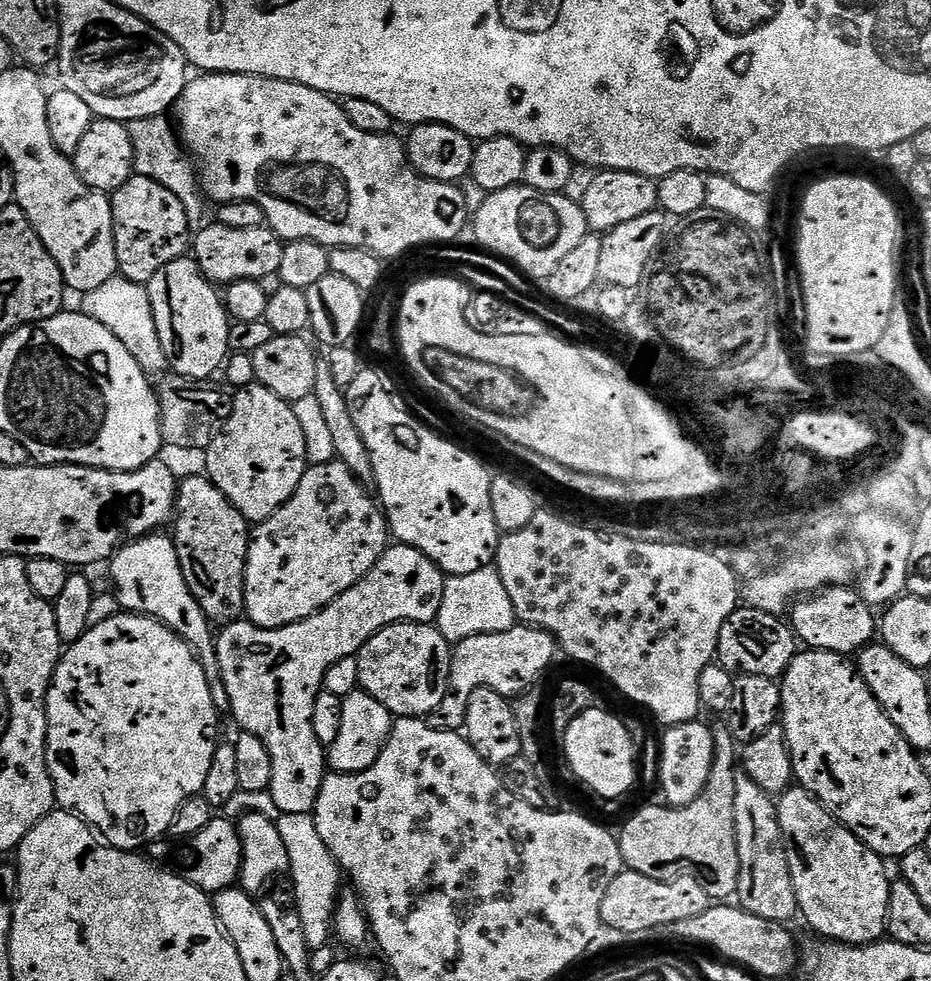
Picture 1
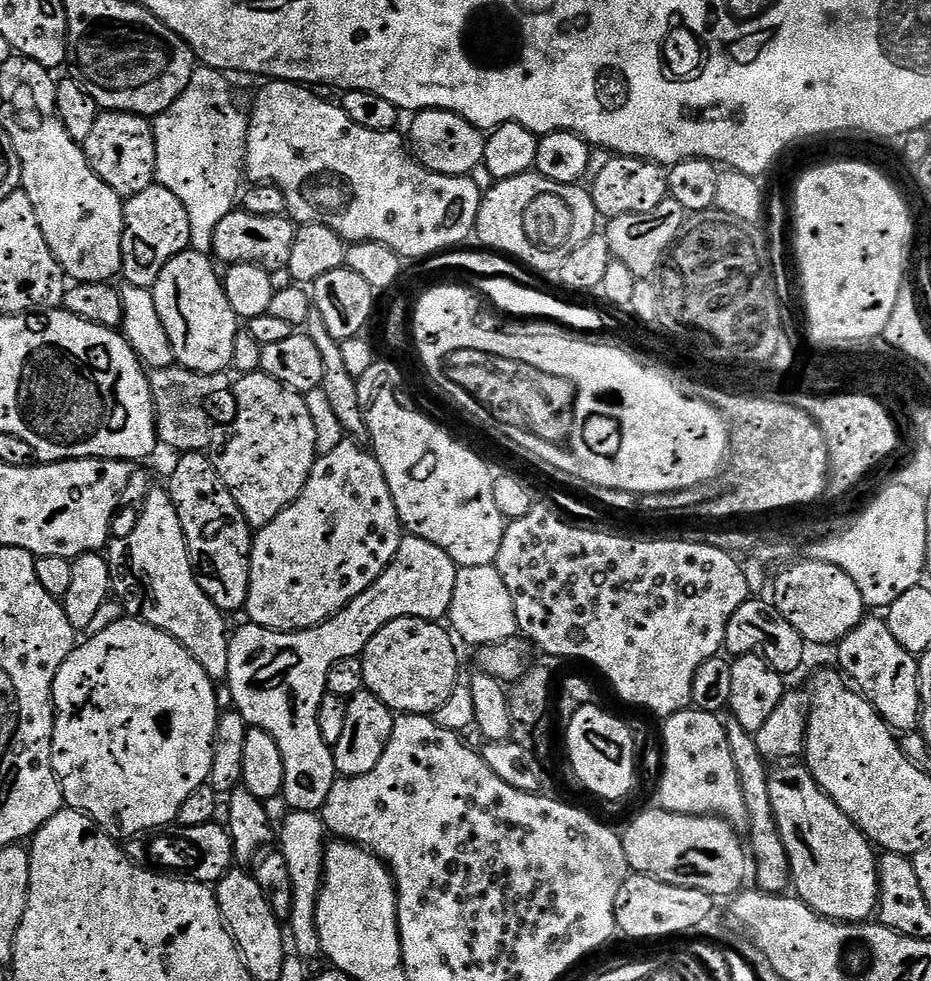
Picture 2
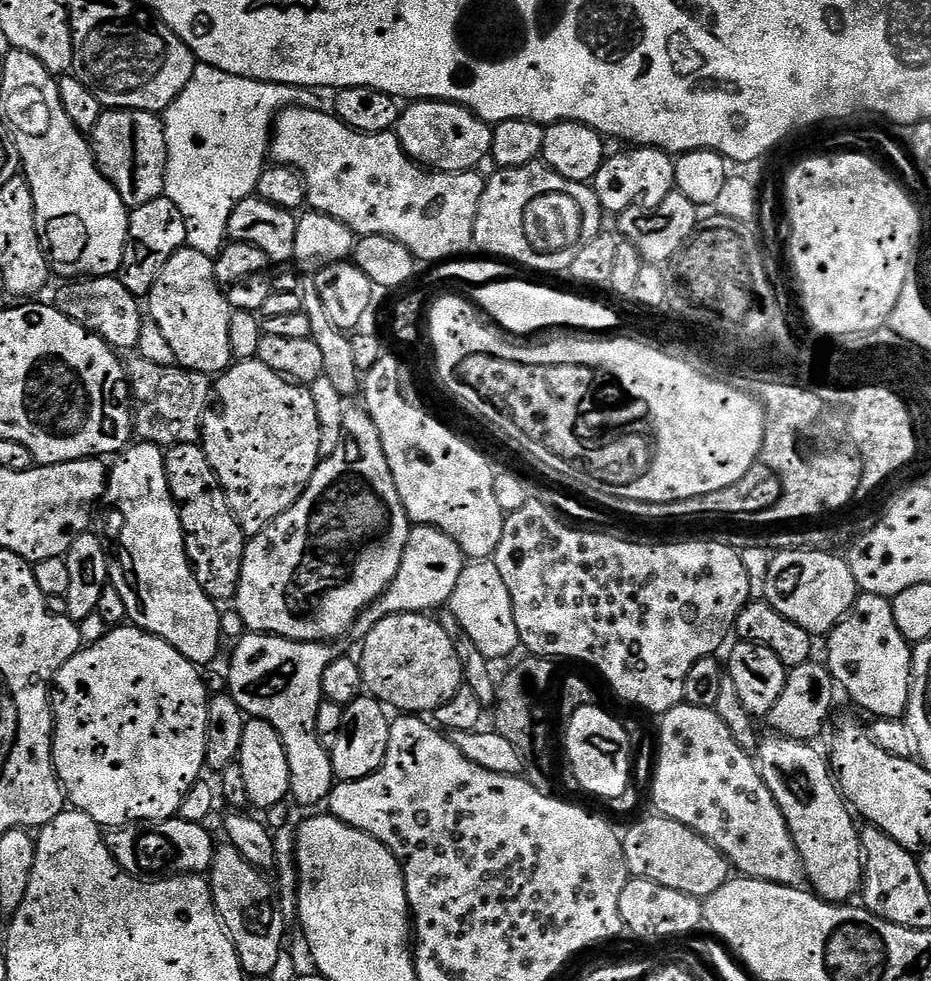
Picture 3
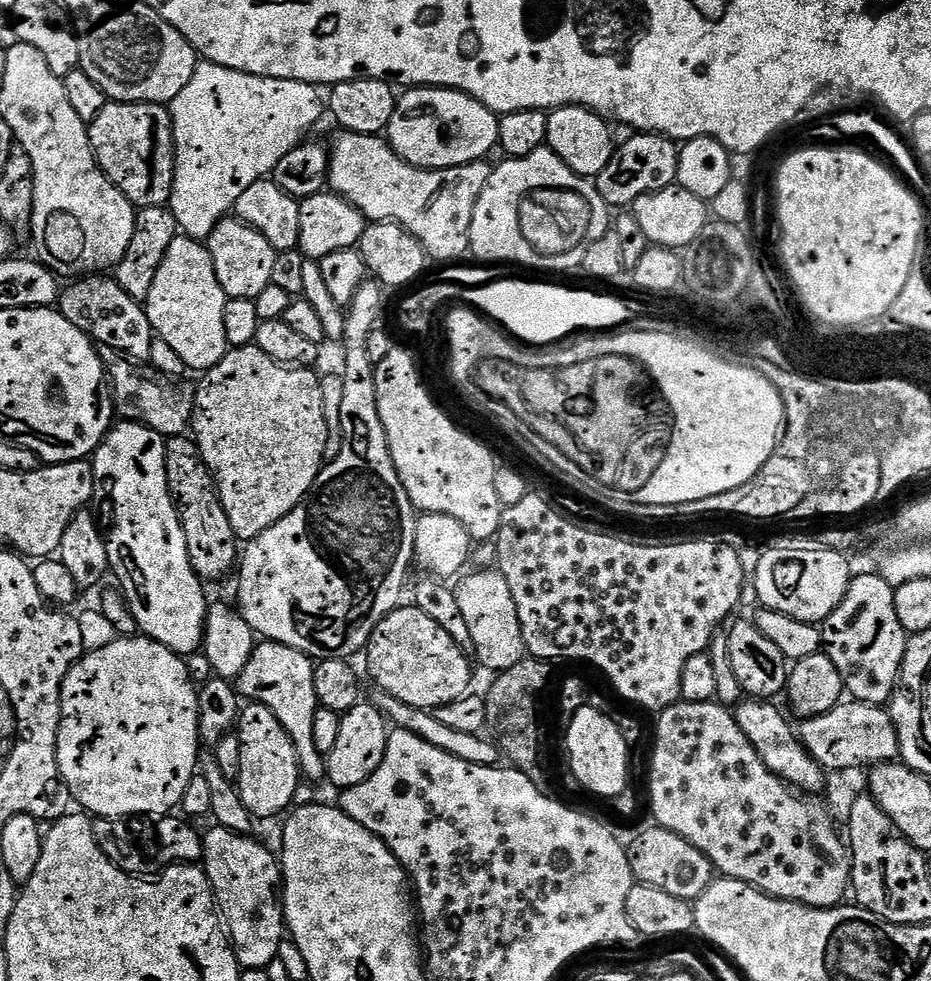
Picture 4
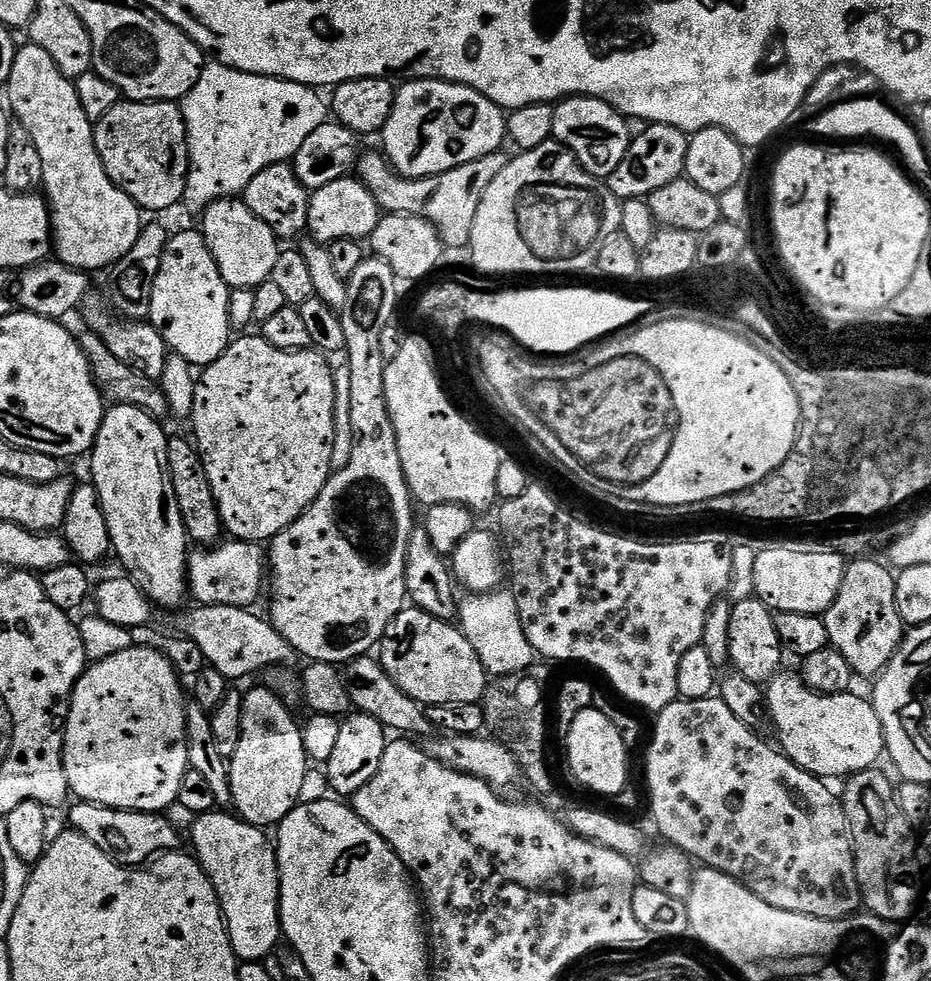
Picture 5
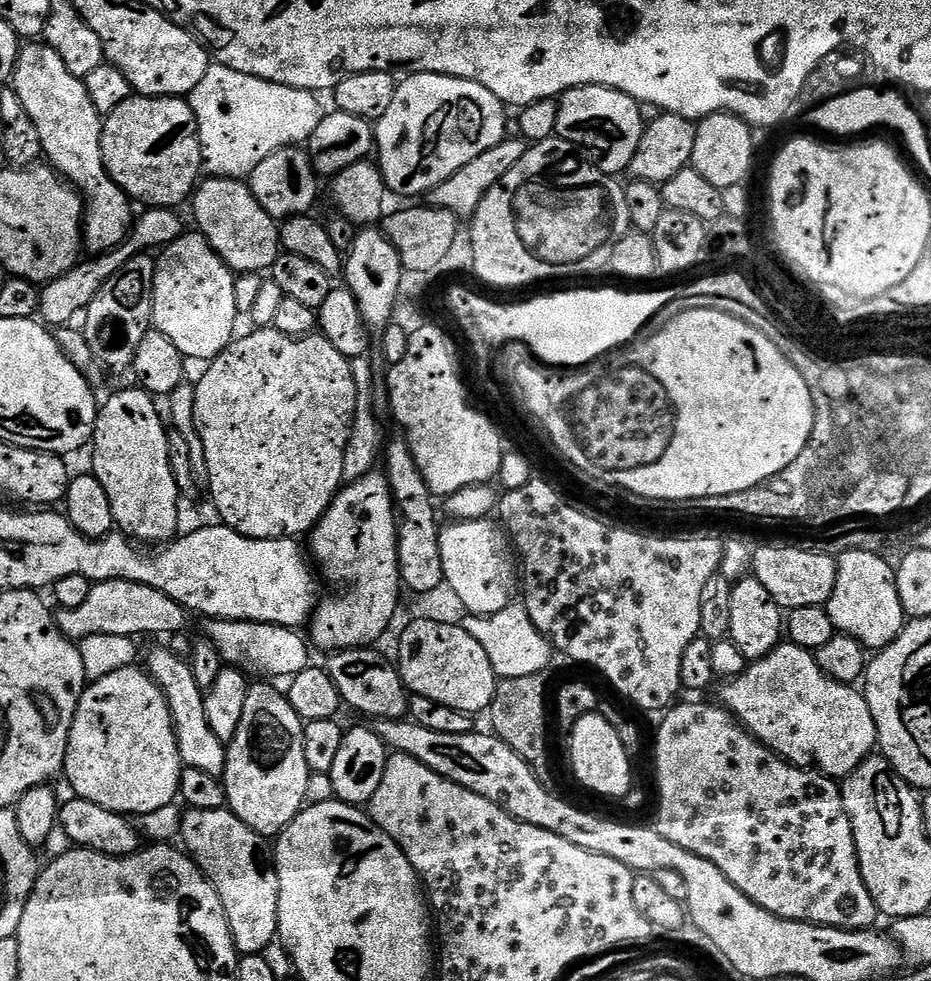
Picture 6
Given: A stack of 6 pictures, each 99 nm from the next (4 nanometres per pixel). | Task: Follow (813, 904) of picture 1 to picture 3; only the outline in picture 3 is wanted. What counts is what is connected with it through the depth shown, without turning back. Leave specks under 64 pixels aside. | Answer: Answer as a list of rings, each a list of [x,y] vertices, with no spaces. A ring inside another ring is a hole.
[[[768,734],[761,739],[760,746],[754,753],[754,759],[759,767],[762,782],[766,782],[766,790],[770,790],[770,794],[774,794],[774,802],[778,802],[778,810],[782,810],[782,818],[786,818],[786,824],[790,830],[790,834],[794,838],[794,844],[800,855],[802,866],[804,867],[807,883],[812,883],[812,885],[810,885],[811,891],[827,903],[843,905],[845,902],[851,901],[848,899],[850,899],[855,892],[857,895],[857,893],[861,891],[864,883],[864,850],[860,842],[861,829],[859,827],[856,828],[856,824],[858,825],[857,817],[854,815],[853,809],[850,807],[848,801],[845,800],[844,793],[840,791],[837,781],[834,779],[834,772],[830,767],[829,757],[825,755],[825,753],[823,756],[823,754],[815,748],[816,746],[817,745],[812,742],[794,740],[779,734]]]

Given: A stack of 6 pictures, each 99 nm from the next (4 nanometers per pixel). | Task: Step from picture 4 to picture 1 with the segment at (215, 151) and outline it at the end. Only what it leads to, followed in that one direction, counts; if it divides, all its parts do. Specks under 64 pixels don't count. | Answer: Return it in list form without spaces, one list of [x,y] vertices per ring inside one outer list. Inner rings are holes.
[[[167,115],[151,116],[129,120],[127,126],[130,130],[130,142],[134,142],[135,175],[145,176],[166,186],[166,190],[170,190],[183,202],[184,209],[189,214],[195,213],[195,208],[200,204],[200,196],[202,197],[202,184],[198,179],[197,165],[190,159],[173,121]]]

